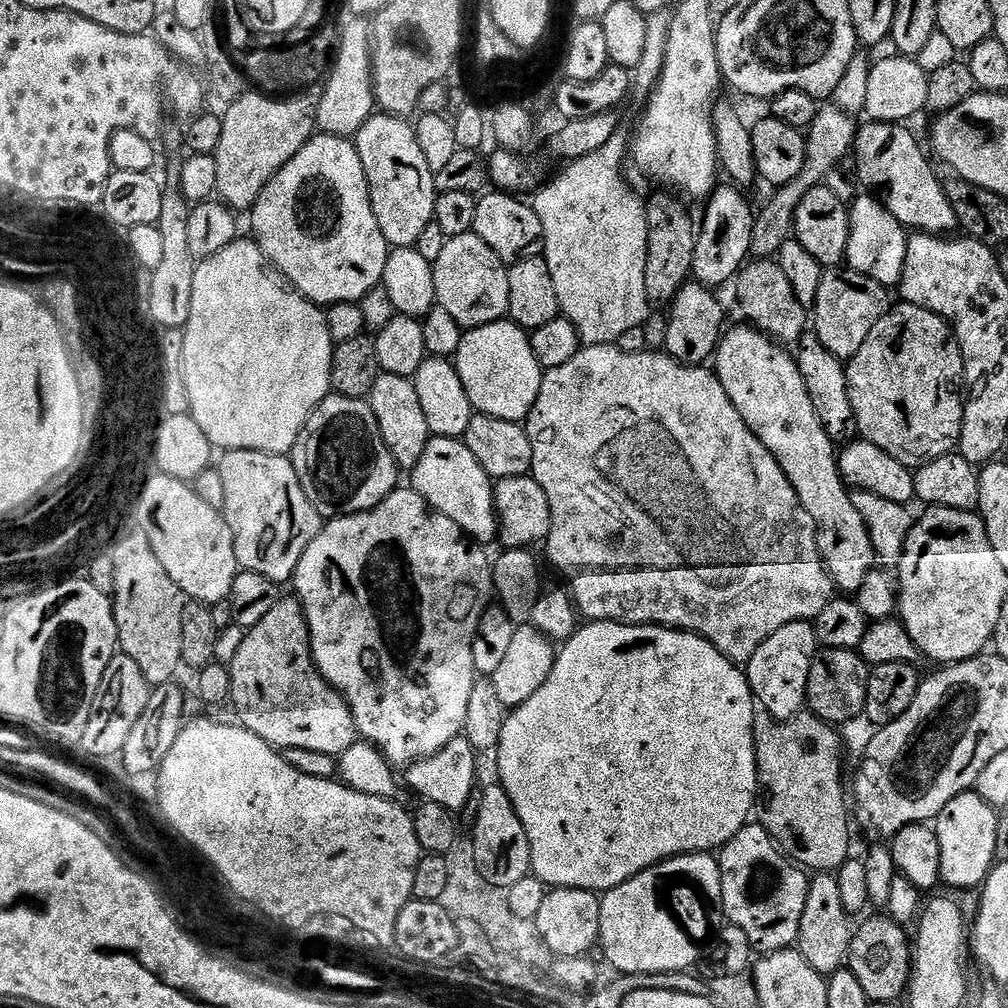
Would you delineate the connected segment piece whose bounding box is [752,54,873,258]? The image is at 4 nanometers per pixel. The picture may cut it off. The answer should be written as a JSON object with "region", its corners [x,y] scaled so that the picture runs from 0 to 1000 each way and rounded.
{"region":[[[850,54],[843,65],[839,67],[839,73],[835,75],[835,81],[831,81],[831,85],[821,96],[811,106],[810,116],[808,121],[800,128],[800,161],[796,165],[796,173],[792,177],[788,177],[783,183],[771,186],[770,190],[766,194],[766,199],[759,204],[758,207],[753,207],[750,214],[750,223],[748,224],[748,232],[746,233],[746,254],[750,256],[766,256],[773,250],[774,245],[783,238],[787,233],[790,224],[790,209],[792,208],[792,200],[796,200],[796,196],[804,188],[814,186],[820,180],[821,175],[828,168],[832,168],[837,163],[836,159],[842,158],[843,152],[846,150],[849,135],[855,126],[855,120],[858,118],[857,106],[859,105],[859,88],[863,81],[863,69],[865,68],[866,61],[860,55]]]}

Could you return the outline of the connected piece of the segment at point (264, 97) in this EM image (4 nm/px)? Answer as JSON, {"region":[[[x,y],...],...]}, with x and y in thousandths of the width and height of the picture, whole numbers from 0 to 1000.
{"region":[[[257,89],[243,90],[242,95],[236,97],[220,111],[220,138],[212,152],[214,164],[216,165],[216,181],[214,182],[214,194],[221,201],[225,202],[235,212],[245,211],[256,200],[260,188],[304,145],[314,130],[313,125],[313,104],[314,100],[310,99],[306,93],[294,93],[289,97],[271,97]]]}

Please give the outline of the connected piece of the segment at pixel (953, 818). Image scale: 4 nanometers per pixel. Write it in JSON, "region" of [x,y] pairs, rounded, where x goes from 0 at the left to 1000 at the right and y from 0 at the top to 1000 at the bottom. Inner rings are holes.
{"region":[[[966,784],[938,796],[927,814],[931,827],[931,840],[935,842],[934,874],[941,882],[971,882],[989,856],[991,809],[989,803],[980,798]]]}

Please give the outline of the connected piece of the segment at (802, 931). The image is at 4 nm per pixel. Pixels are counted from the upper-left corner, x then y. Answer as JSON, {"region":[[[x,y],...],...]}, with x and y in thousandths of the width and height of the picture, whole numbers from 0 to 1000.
{"region":[[[811,866],[804,874],[799,902],[793,919],[790,938],[808,962],[818,968],[832,963],[840,953],[842,938],[845,936],[846,920],[843,907],[835,897],[831,875],[824,866]]]}

